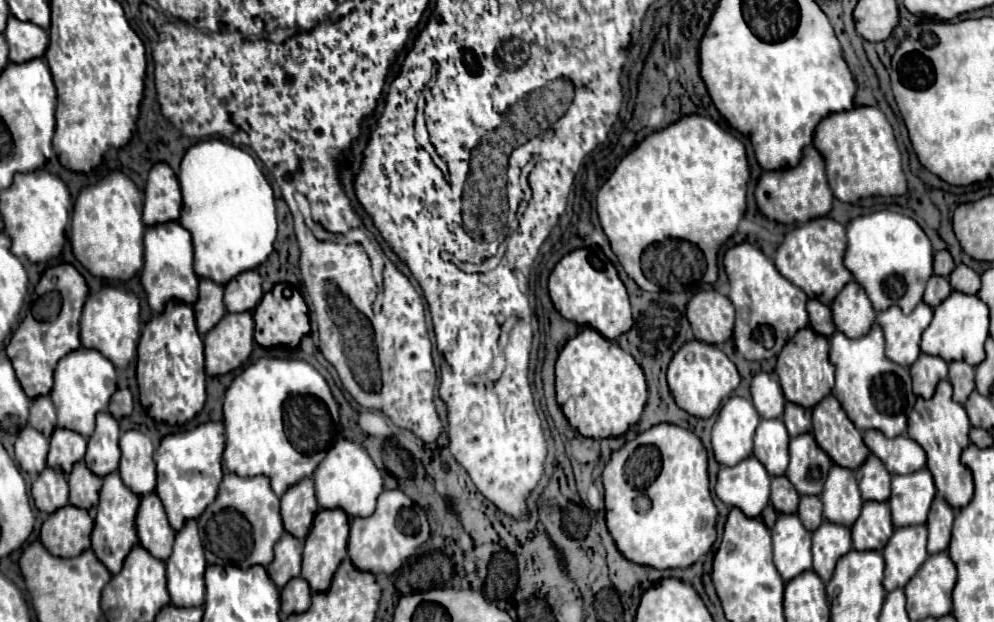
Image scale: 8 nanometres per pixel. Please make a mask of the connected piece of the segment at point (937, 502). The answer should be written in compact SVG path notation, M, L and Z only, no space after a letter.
M937 496L933 500L933 508L925 524L929 530L929 542L927 542L929 554L939 554L949 548L953 520L955 520L955 512L949 508L949 504L945 504L945 500L941 500L941 496Z

